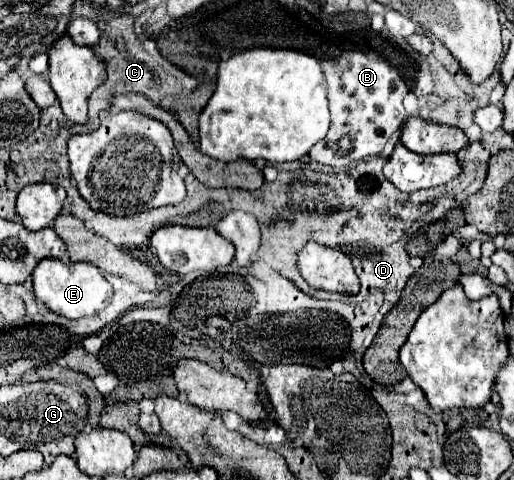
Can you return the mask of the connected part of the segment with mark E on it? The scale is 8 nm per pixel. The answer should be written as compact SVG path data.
M41 259L41 263L35 267L31 279L33 279L35 297L39 301L43 301L53 313L63 315L67 319L99 315L111 303L111 297L113 297L113 287L107 283L107 279L101 275L101 271L95 269L91 263Z

